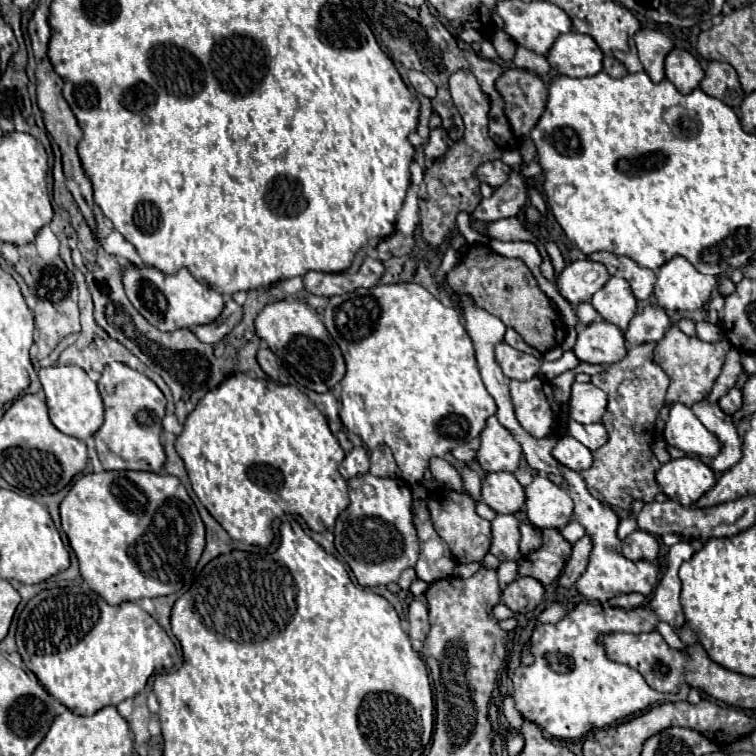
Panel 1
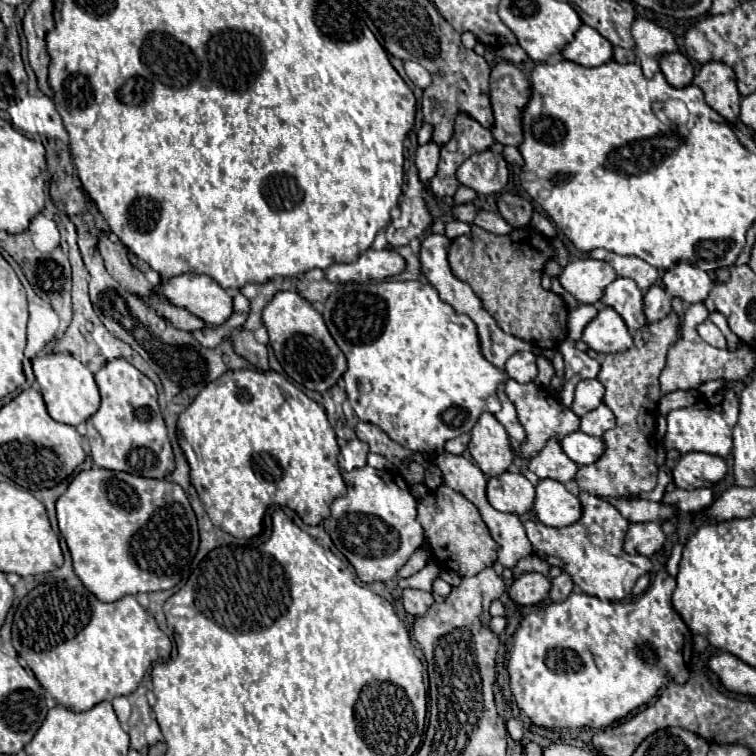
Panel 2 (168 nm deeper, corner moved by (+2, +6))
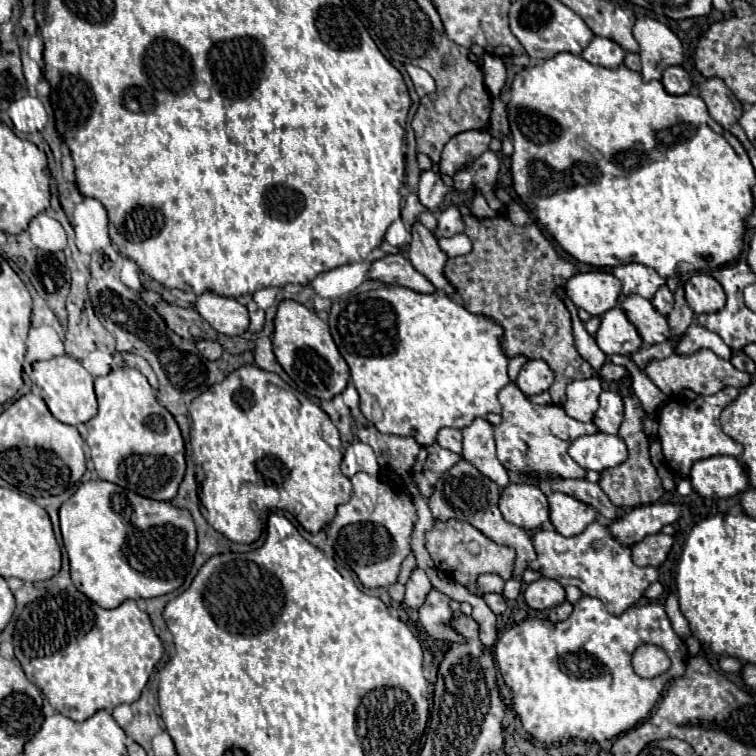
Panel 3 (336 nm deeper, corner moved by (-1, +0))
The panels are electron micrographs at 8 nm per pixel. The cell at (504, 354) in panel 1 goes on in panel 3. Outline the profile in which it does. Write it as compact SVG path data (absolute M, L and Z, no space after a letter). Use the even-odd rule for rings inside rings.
M530 360L524 364L524 368L518 374L518 388L526 394L526 396L536 396L546 392L554 382L554 372L550 370L550 366L544 360Z

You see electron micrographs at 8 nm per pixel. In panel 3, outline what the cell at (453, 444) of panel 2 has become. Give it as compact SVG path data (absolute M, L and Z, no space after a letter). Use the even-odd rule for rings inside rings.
M440 428L436 442L442 448L448 448L448 450L452 450L456 454L462 452L462 432L456 430L456 428Z

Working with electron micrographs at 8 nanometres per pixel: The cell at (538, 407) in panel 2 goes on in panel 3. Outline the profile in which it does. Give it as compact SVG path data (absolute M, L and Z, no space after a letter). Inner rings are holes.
M508 384L500 390L498 400L502 404L502 422L494 426L494 440L496 440L496 456L506 470L512 472L548 472L562 478L586 478L586 470L580 468L570 456L570 444L586 434L598 432L596 424L578 422L570 418L562 406L540 406L526 398L516 384Z

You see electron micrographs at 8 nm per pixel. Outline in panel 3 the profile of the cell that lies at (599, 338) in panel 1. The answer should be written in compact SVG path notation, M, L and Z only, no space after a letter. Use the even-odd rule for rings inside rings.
M612 308L602 316L596 344L604 354L634 354L642 346L636 326L628 320L622 308Z

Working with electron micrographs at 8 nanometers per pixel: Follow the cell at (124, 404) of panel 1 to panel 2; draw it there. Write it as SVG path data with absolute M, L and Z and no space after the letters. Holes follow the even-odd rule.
M125 358L107 361L97 374L95 371L100 364L85 364L95 374L95 382L101 392L101 406L97 414L87 420L87 442L91 446L91 458L97 466L107 470L123 470L145 478L169 476L175 468L175 462L165 422L157 404L155 384Z

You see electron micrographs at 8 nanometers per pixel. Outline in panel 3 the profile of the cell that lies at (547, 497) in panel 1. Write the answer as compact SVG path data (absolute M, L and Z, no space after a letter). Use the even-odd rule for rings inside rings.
M552 492L548 496L548 504L550 520L556 532L560 532L562 536L578 536L586 530L588 524L592 524L598 518L596 508L562 492Z

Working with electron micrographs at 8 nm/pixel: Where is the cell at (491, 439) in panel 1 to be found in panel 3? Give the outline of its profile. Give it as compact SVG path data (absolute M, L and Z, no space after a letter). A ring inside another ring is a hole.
M476 418L468 428L462 428L462 458L492 478L500 488L508 486L508 472L496 458L492 424L486 418Z

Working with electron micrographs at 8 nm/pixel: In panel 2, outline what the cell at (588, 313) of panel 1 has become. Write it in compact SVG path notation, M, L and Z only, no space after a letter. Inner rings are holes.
M579 304L575 308L569 308L569 336L573 340L579 340L581 338L581 332L583 328L597 316L597 306L593 304Z

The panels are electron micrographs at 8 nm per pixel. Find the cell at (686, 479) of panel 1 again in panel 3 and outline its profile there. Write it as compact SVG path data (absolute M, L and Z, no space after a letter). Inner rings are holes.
M712 456L692 466L690 482L694 492L706 498L730 498L750 486L748 472L734 456Z

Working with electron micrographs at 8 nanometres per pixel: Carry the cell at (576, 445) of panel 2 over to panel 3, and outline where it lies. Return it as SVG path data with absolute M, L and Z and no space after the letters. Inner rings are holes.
M604 432L576 438L568 452L576 464L596 472L618 466L628 458L624 440L620 436L612 436Z

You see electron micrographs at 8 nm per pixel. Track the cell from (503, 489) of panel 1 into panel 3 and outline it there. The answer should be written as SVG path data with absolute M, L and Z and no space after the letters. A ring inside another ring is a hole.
M510 484L502 490L500 510L504 518L524 530L536 530L550 520L546 494L532 484Z

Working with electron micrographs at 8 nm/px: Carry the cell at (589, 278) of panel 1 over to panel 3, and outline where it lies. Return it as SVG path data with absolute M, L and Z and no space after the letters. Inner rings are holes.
M602 270L576 274L566 284L566 294L570 296L570 300L592 316L602 316L604 312L614 308L620 290L620 280Z

